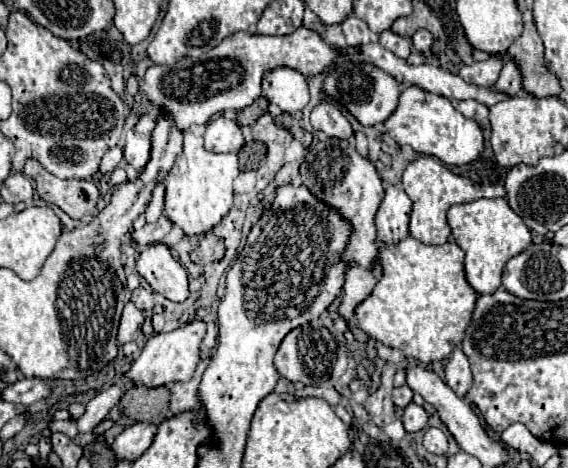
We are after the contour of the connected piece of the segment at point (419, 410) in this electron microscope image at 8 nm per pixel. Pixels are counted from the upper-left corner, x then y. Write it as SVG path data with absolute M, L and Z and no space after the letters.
M409 402L401 420L403 420L403 426L407 432L417 432L417 430L423 430L427 426L427 412L423 410L423 406Z

